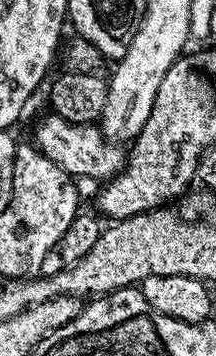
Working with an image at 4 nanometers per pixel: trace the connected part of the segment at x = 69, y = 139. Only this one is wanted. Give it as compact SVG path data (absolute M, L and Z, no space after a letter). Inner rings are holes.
M49 114L38 126L35 147L71 178L82 176L85 180L101 180L100 182L112 180L124 168L127 159L126 149L120 143L105 137L96 123L64 120L56 114Z

